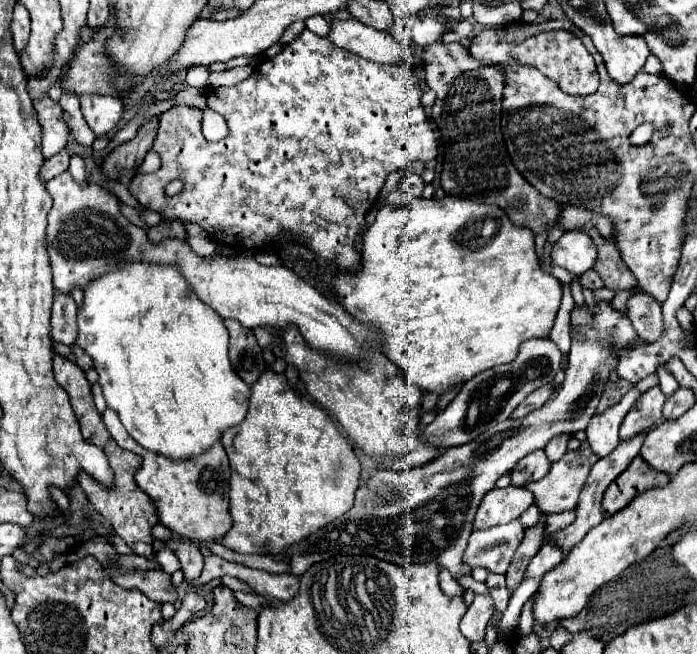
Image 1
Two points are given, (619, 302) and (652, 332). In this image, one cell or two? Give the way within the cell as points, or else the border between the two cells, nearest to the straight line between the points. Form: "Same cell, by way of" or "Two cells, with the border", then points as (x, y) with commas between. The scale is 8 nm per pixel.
Two cells, with the border (627, 315), (627, 302), (631, 299), (631, 296), (633, 296), (634, 293), (640, 291)

